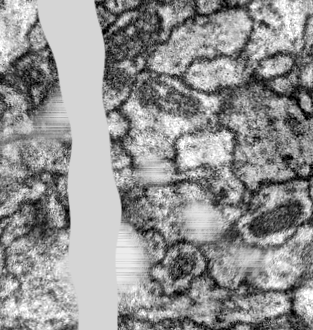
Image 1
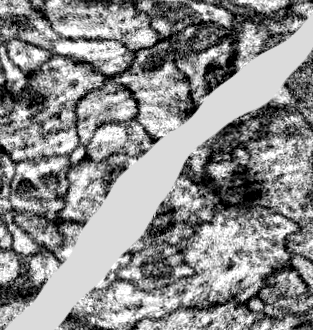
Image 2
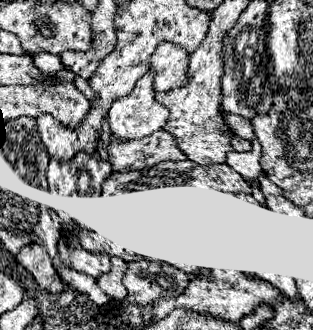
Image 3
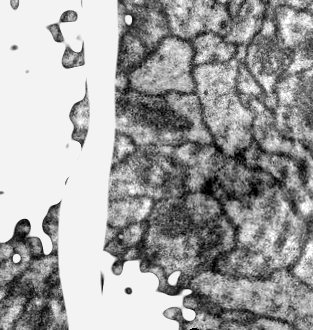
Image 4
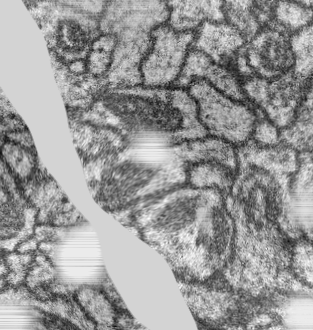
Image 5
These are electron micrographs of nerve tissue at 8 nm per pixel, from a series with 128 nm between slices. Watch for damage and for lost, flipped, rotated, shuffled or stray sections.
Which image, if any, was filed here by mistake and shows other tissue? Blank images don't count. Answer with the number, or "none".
none

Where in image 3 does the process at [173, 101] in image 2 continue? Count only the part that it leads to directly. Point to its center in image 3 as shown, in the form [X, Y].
[203, 130]

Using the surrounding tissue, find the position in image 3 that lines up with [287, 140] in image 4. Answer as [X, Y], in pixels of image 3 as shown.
[265, 171]

